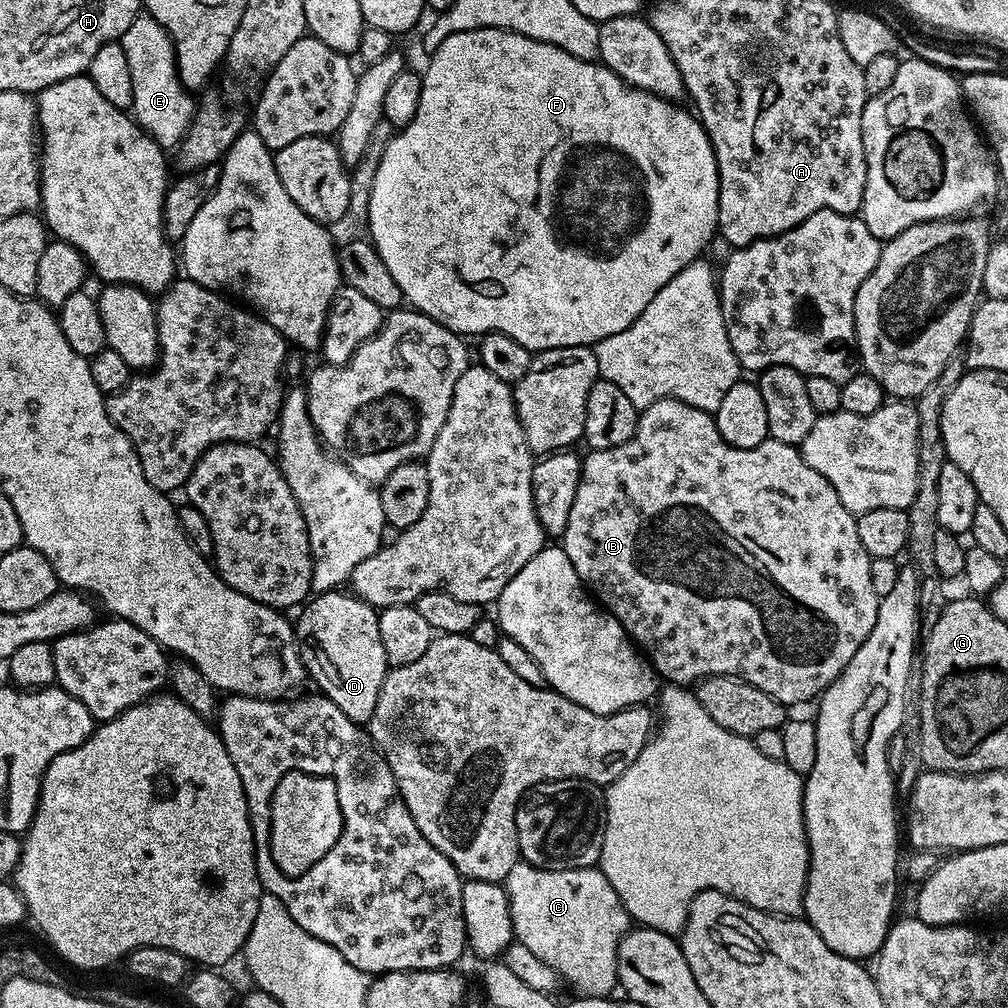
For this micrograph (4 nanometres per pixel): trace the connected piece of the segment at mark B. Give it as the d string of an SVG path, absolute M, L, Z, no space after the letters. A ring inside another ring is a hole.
M666 398L637 415L634 434L622 442L622 446L597 448L587 454L589 456L585 455L580 465L578 492L574 494L574 506L570 506L570 522L566 522L562 547L566 558L574 562L574 570L578 570L580 583L614 618L618 618L620 625L651 660L657 676L669 684L681 686L695 685L707 676L739 676L758 686L758 690L766 690L766 694L785 706L815 701L840 677L854 654L858 654L858 646L862 646L870 630L874 630L880 597L874 594L874 585L870 582L872 557L858 539L856 516L842 506L838 490L804 461L797 445L769 438L753 448L735 448L718 434L713 413Z

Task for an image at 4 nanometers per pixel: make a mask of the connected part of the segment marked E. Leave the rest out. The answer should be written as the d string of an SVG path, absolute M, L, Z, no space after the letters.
M141 14L130 22L130 30L121 36L119 41L122 50L126 50L126 62L130 65L130 79L134 82L134 102L130 109L140 129L151 136L161 148L172 150L179 145L187 132L190 123L190 108L188 112L189 89L184 87L180 81L180 75L176 69L176 45L173 44L170 34L165 30L153 16Z

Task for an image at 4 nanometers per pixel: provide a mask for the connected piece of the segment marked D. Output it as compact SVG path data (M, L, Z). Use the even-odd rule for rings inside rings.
M344 590L313 595L299 612L300 617L294 620L296 648L305 673L346 718L361 726L367 725L374 706L378 706L382 682L390 671L382 634L378 634L380 612Z

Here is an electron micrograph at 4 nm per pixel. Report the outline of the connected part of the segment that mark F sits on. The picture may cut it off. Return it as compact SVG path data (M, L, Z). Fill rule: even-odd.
M475 28L458 34L450 34L446 38L446 42L442 42L442 46L438 46L438 50L431 53L429 60L432 61L429 62L428 69L423 69L422 72L422 94L418 102L418 114L414 114L411 122L395 133L393 140L386 147L386 154L383 155L382 162L379 163L378 174L375 175L374 186L371 187L370 210L366 225L370 242L378 250L382 262L386 262L386 270L390 270L390 278L394 278L394 282L398 282L401 297L415 311L434 318L434 322L446 326L461 338L469 338L468 336L479 338L485 332L501 332L514 338L514 342L518 342L533 354L545 352L551 348L595 346L602 338L610 338L630 327L638 318L638 314L642 314L642 310L646 310L646 306L650 306L650 298L654 298L654 294L658 294L658 290L662 290L662 286L666 286L666 282L670 282L670 278L674 278L674 274L678 274L690 261L697 259L703 253L700 252L703 248L705 251L711 245L718 232L716 226L718 222L718 186L720 185L718 166L707 130L689 109L688 113L684 108L676 108L680 106L671 100L663 100L661 96L656 96L652 92L633 88L631 84L618 78L618 74L614 74L596 60L574 58L574 54L566 54L566 50L562 50L558 46L538 42L534 38L526 38L522 34L501 28Z

